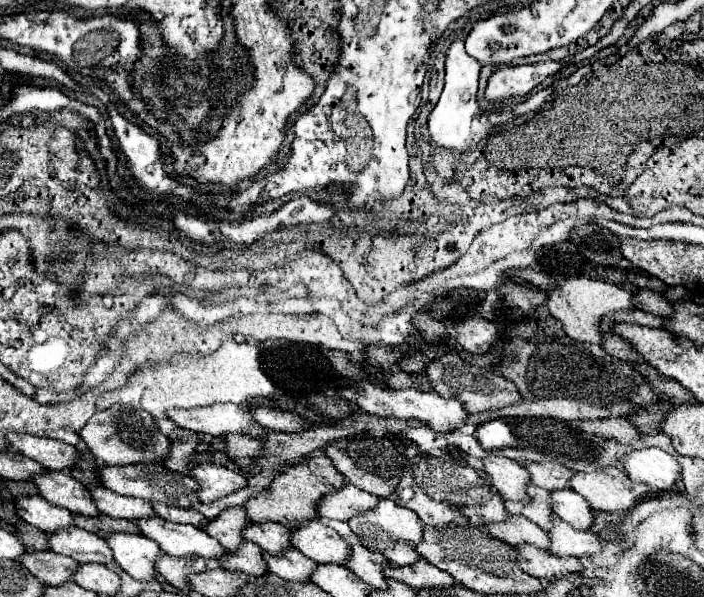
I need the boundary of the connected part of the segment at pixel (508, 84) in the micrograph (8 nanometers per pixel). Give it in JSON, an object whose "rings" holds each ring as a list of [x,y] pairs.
{"rings":[[[536,63],[536,65],[518,65],[518,67],[502,67],[494,71],[484,91],[484,97],[490,103],[502,103],[512,97],[526,97],[534,91],[546,77],[552,75],[552,63]]]}

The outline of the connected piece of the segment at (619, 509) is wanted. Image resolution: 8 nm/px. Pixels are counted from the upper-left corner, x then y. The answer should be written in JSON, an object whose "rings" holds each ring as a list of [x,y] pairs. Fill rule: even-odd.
{"rings":[[[608,467],[602,473],[574,473],[572,489],[580,493],[592,509],[608,513],[626,513],[636,503],[652,495],[644,483],[634,483],[622,469]]]}

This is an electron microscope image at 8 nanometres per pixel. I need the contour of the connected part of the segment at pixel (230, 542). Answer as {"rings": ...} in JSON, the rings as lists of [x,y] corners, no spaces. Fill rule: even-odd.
{"rings":[[[230,507],[206,525],[206,533],[212,535],[214,539],[218,539],[222,543],[222,547],[226,547],[228,551],[238,551],[238,547],[244,543],[242,531],[250,523],[252,521],[248,519],[248,515],[242,507]]]}

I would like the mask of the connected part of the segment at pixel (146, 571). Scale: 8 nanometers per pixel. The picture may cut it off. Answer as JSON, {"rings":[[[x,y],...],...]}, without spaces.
{"rings":[[[114,533],[106,539],[106,543],[114,551],[116,563],[136,581],[156,581],[158,571],[156,563],[162,557],[162,549],[152,539],[144,535],[128,535],[128,533]]]}

